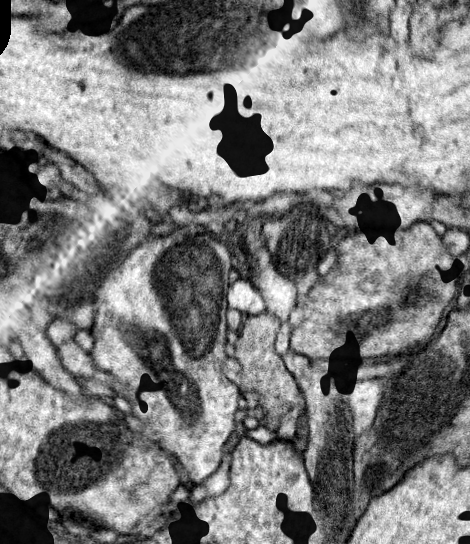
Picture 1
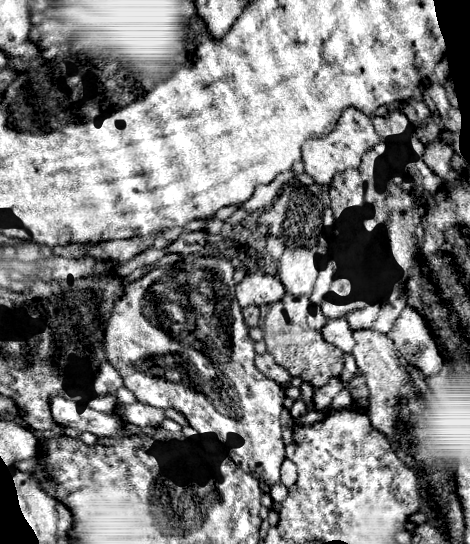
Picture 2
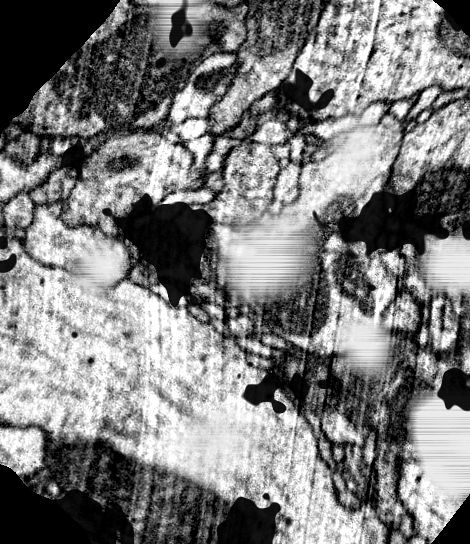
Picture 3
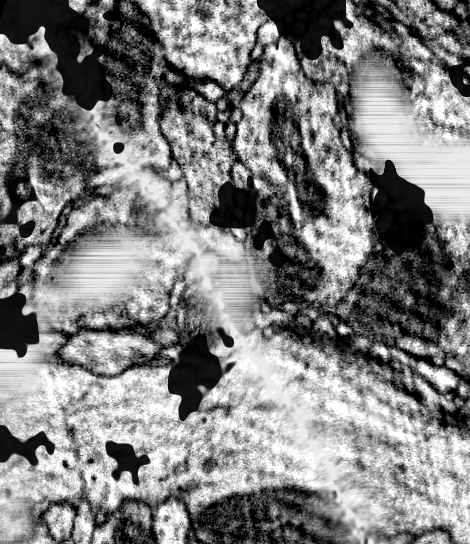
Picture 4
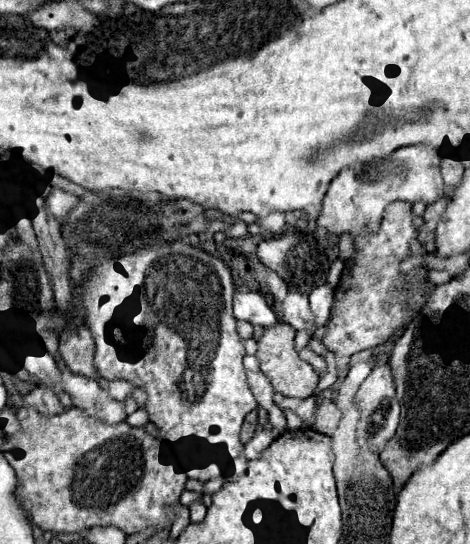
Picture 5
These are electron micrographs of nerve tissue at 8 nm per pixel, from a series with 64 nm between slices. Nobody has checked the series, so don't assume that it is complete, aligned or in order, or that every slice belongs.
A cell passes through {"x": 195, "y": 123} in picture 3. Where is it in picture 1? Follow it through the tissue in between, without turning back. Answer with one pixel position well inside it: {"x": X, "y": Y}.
{"x": 370, "y": 371}

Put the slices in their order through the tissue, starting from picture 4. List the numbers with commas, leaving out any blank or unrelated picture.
4, 1, 2, 3, 5

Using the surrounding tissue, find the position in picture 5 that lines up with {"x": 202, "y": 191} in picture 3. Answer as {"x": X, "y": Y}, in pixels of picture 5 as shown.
{"x": 307, "y": 338}

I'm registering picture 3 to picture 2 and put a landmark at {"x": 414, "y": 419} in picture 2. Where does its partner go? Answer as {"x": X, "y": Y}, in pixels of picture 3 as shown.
{"x": 270, "y": 43}

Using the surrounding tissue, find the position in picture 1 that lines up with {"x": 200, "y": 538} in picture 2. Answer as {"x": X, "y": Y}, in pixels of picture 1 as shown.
{"x": 75, "y": 502}

